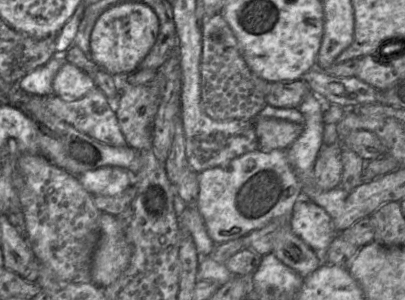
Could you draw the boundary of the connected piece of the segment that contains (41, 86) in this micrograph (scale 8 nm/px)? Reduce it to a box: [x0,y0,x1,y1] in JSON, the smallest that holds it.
[17,54,66,95]

